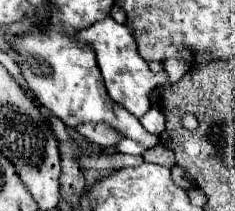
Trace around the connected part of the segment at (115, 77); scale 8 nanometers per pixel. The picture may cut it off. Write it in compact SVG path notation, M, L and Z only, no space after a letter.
M112 16L102 18L100 22L94 22L90 28L82 30L78 34L78 40L88 42L94 52L96 52L96 60L98 60L98 68L102 72L104 84L108 86L108 96L122 108L126 108L130 114L134 114L136 118L142 118L148 110L150 110L150 100L148 94L160 86L168 82L168 74L165 71L156 74L150 72L148 64L142 60L142 56L138 54L136 42L128 30L128 26L116 24Z

